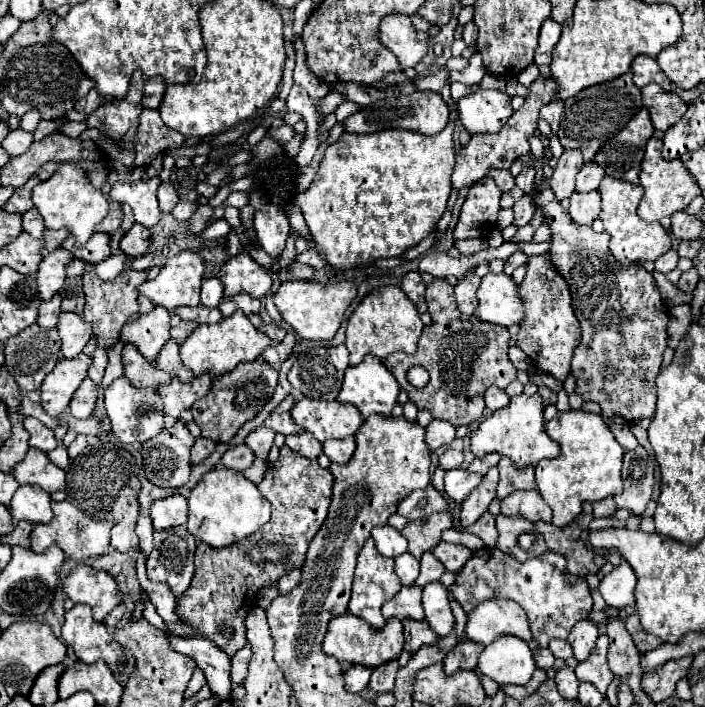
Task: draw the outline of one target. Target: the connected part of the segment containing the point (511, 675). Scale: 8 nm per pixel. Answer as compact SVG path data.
M503 635L481 651L477 667L499 685L525 685L535 671L535 661L525 641Z

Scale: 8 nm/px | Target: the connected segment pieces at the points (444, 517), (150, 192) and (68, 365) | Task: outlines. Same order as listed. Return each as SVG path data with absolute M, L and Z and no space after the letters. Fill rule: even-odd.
M449 511L433 513L433 517L421 521L409 521L401 535L409 541L409 553L415 559L421 559L425 551L431 551L439 541L445 529L453 527L453 517Z
M159 177L139 179L139 181L131 181L131 183L115 183L111 187L109 195L119 203L127 203L133 209L135 221L141 223L143 227L151 229L161 219L157 195L155 195L159 183L161 183Z
M81 353L75 359L63 359L55 365L55 369L45 377L39 389L43 393L41 405L47 415L57 417L67 409L73 393L87 377L89 365L91 365L91 357L87 357L85 353Z

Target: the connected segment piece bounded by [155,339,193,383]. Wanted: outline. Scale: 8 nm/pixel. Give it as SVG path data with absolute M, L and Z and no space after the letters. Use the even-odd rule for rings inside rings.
M169 339L169 341L163 345L163 349L161 349L161 353L159 353L159 357L157 357L155 363L157 363L157 369L167 371L171 377L177 377L177 379L183 381L183 383L193 381L193 373L189 373L189 371L181 365L181 359L179 359L179 343L173 341L173 339Z

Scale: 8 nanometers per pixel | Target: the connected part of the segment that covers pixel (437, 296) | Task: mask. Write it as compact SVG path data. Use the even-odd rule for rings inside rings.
M433 279L427 285L429 315L433 323L423 327L423 335L419 339L419 351L415 355L395 353L383 359L383 365L395 375L399 387L407 391L409 401L417 405L417 409L425 409L433 415L433 419L443 419L459 425L471 425L481 419L485 401L483 395L491 385L505 389L511 381L515 381L517 369L509 363L509 331L499 325L485 325L475 317L465 317L457 311L453 287L445 279ZM413 365L421 365L431 373L431 381L423 389L415 389L407 381L407 369Z

